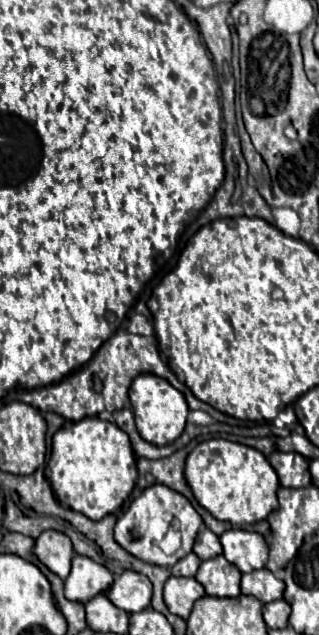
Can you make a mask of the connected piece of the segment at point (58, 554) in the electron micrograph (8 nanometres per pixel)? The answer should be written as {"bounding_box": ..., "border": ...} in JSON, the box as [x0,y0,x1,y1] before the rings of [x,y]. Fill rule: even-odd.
{"bounding_box":[35,530,73,578],"border":[[[45,530],[37,540],[35,540],[35,556],[39,562],[43,562],[53,574],[59,578],[67,578],[71,570],[71,558],[73,558],[73,546],[71,540],[57,532],[57,530]]]}

